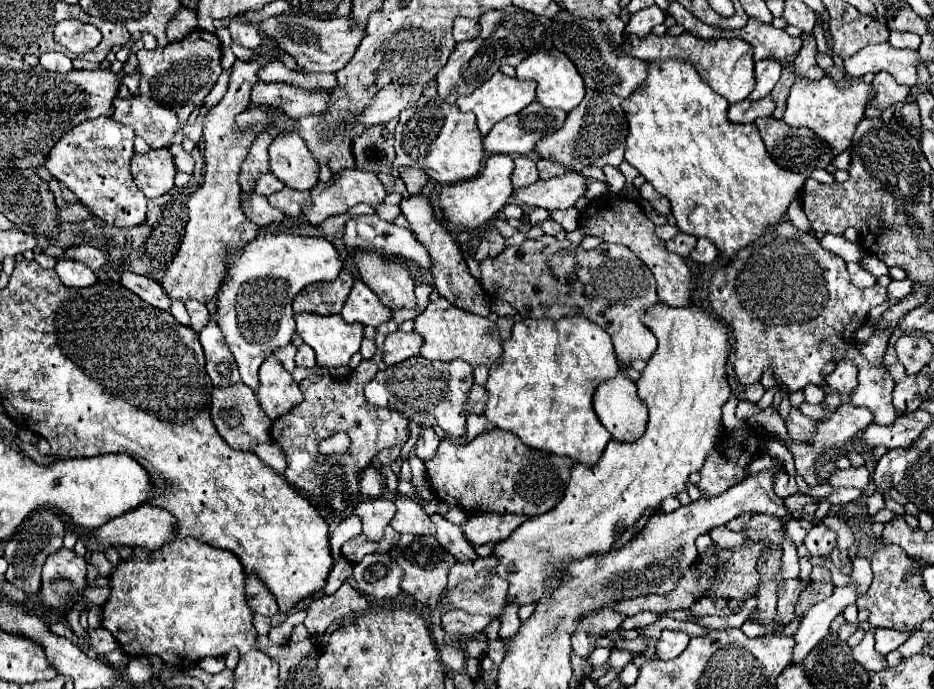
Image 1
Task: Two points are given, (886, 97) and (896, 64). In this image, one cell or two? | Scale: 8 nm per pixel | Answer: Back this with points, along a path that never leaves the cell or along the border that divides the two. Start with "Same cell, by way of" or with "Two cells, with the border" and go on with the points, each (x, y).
Two cells, with the border (876, 74), (880, 73), (880, 71), (887, 71), (896, 78), (898, 83), (907, 85), (913, 90)

